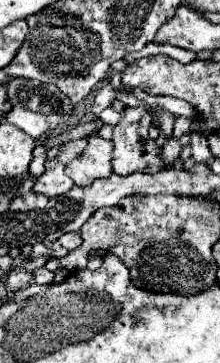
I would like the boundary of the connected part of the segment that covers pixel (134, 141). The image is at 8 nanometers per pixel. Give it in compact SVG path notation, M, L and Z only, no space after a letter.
M126 107L122 111L122 119L114 127L114 151L112 151L112 167L118 175L128 175L134 171L156 173L164 163L160 159L158 145L150 139L148 129L152 125L152 115L148 107Z

